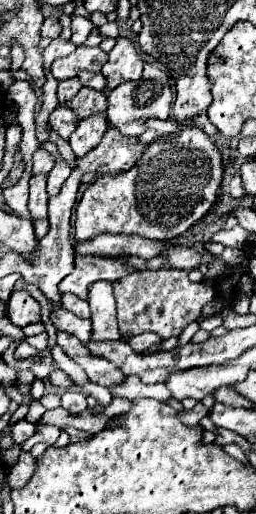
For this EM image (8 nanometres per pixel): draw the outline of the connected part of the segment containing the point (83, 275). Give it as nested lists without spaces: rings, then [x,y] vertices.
[[[78,255],[74,261],[74,271],[62,279],[60,291],[76,295],[80,299],[88,299],[88,287],[94,281],[108,281],[116,283],[128,273],[136,273],[140,269],[124,265],[118,259],[110,257],[92,257],[92,255]]]

